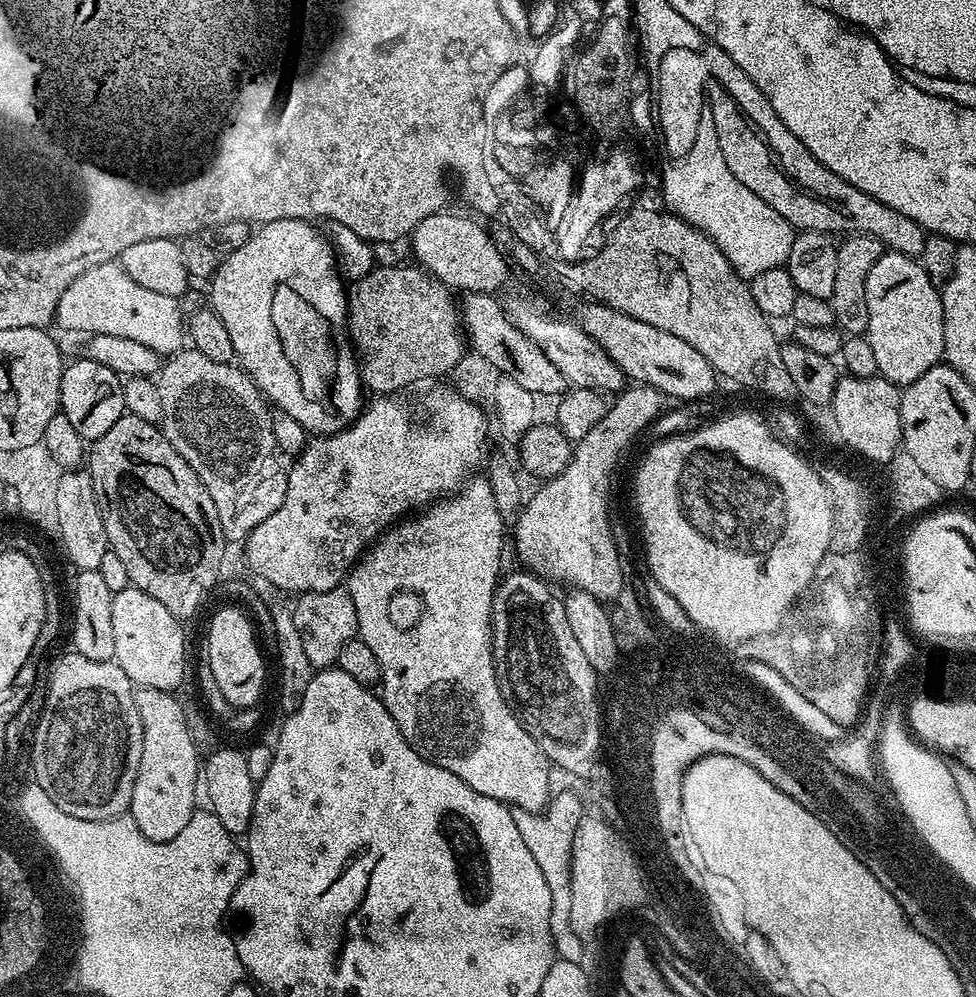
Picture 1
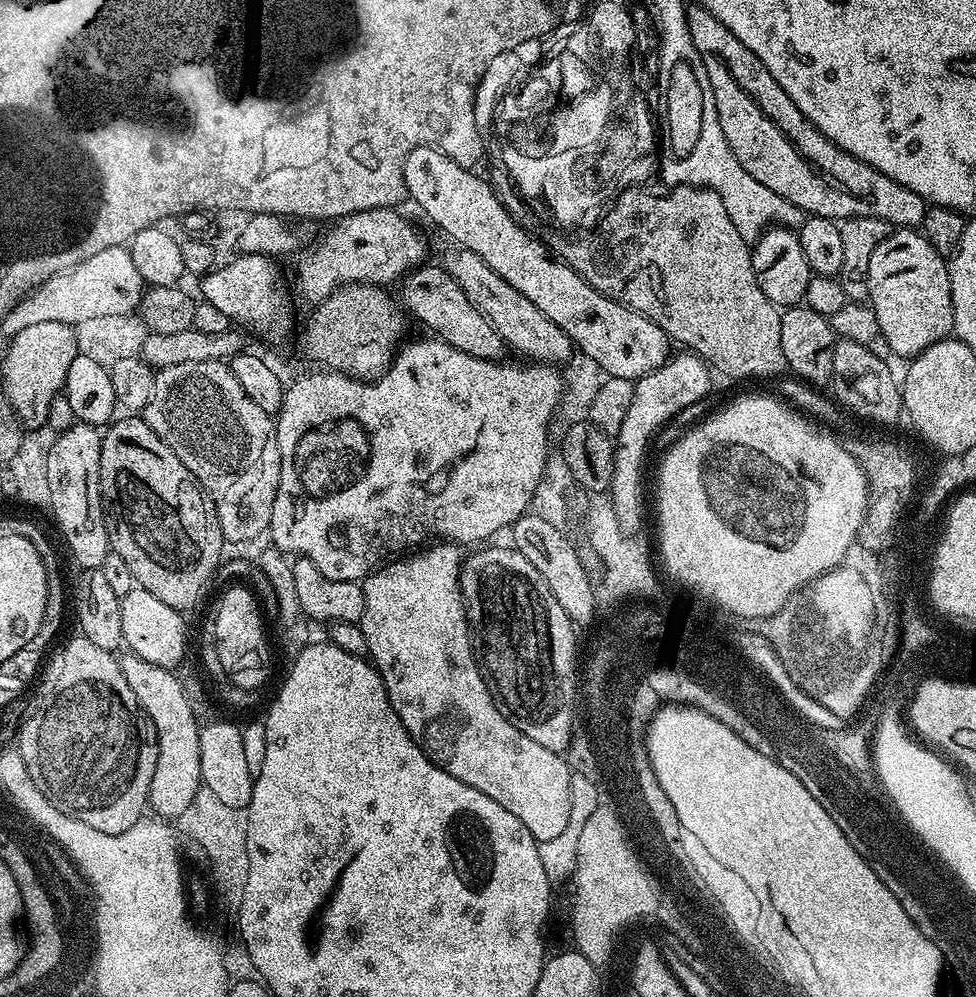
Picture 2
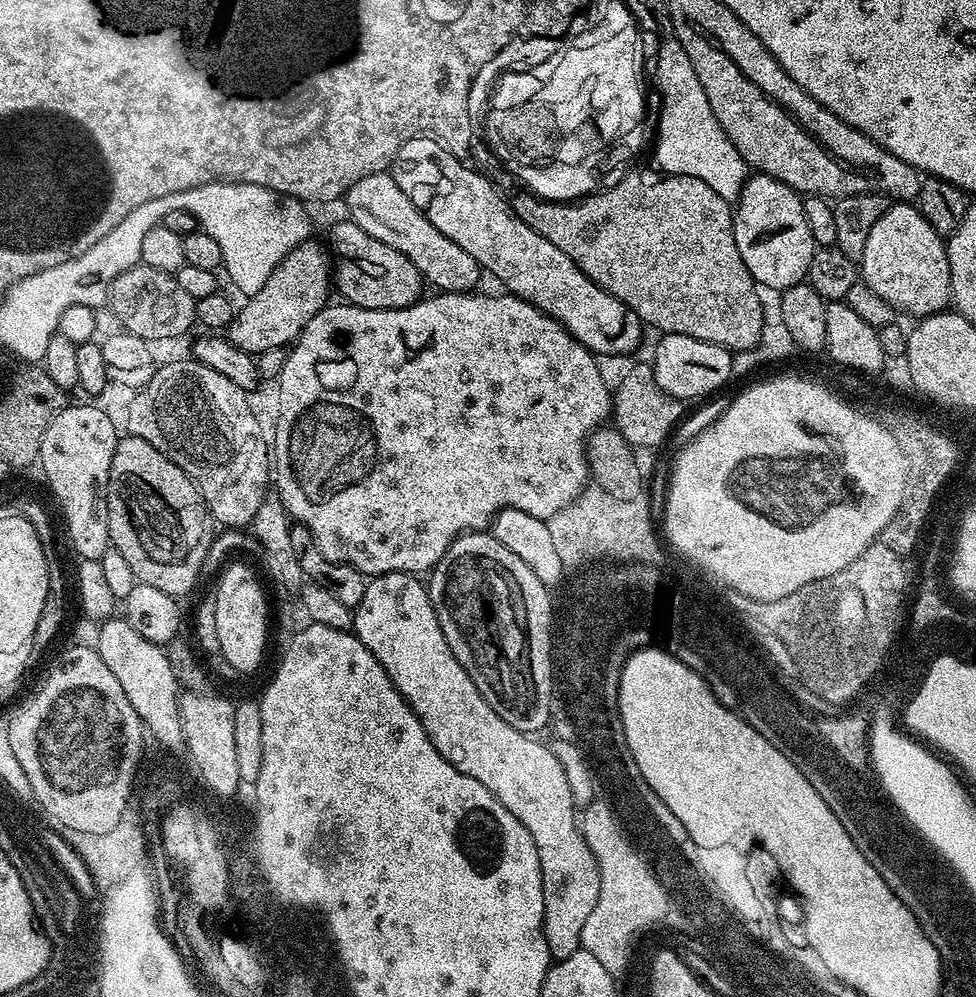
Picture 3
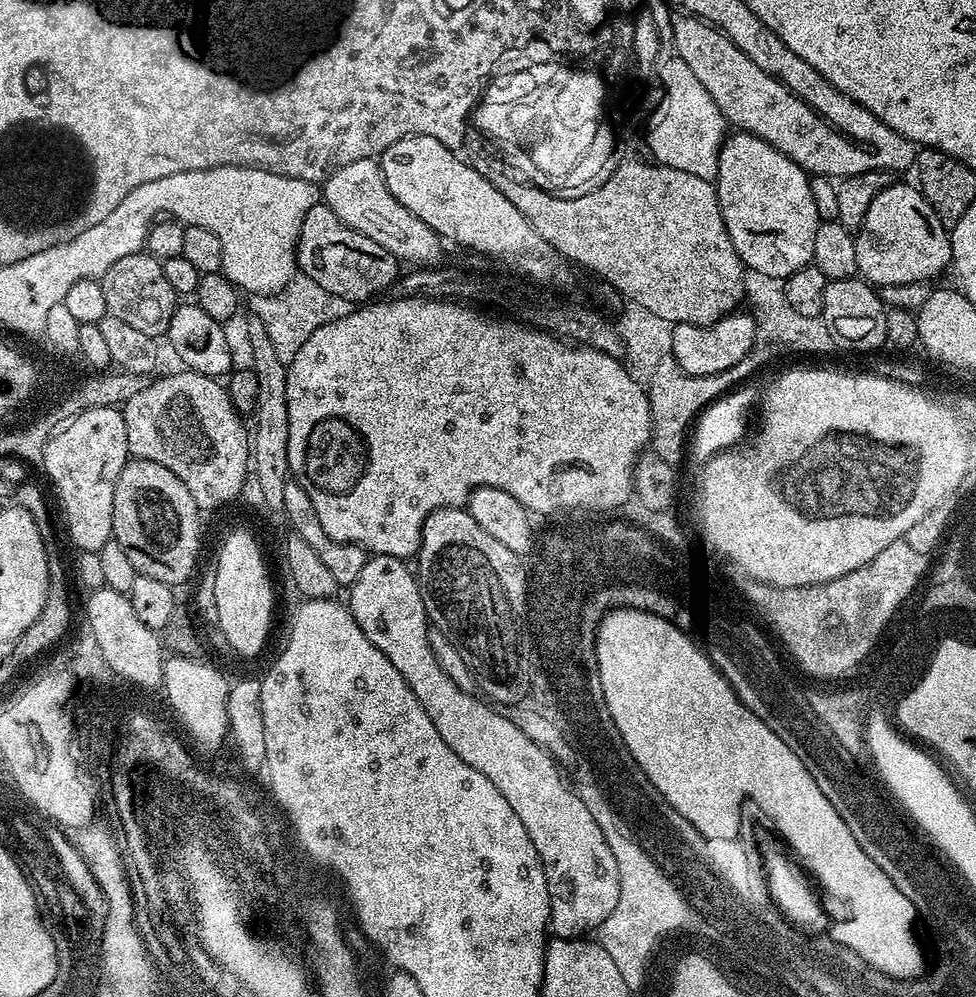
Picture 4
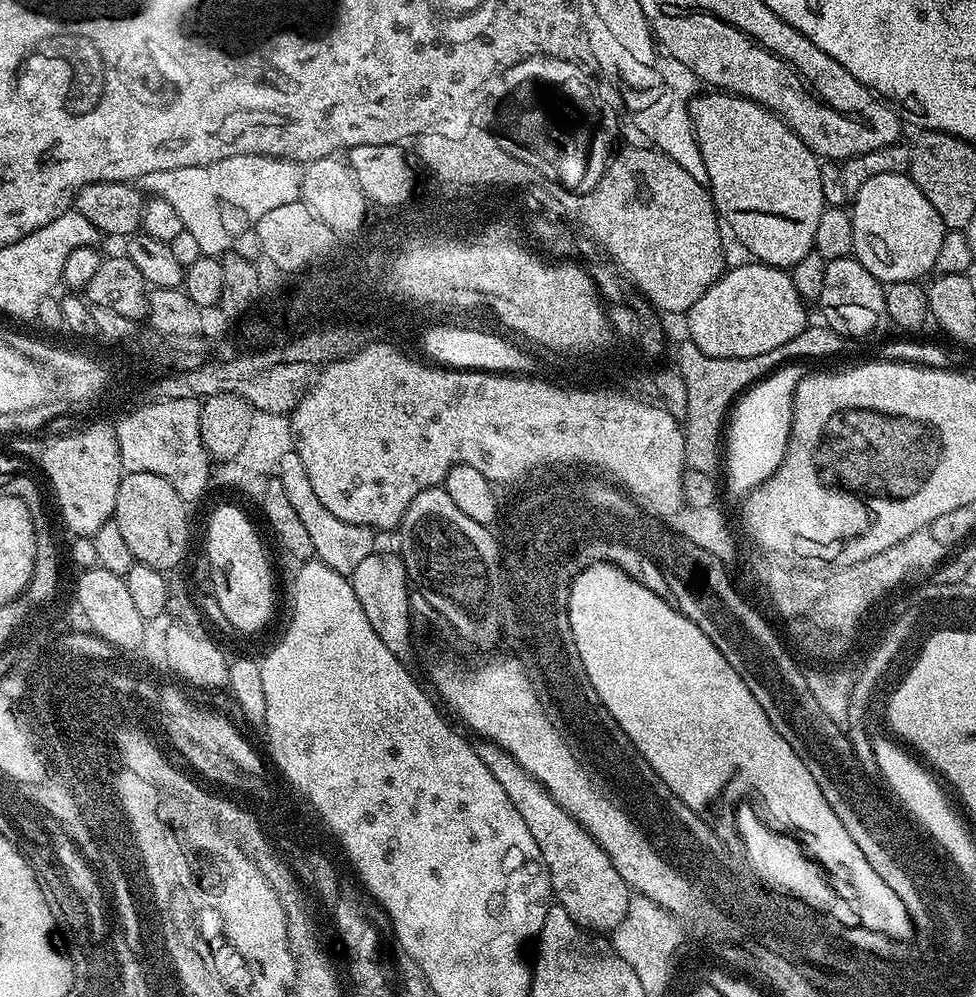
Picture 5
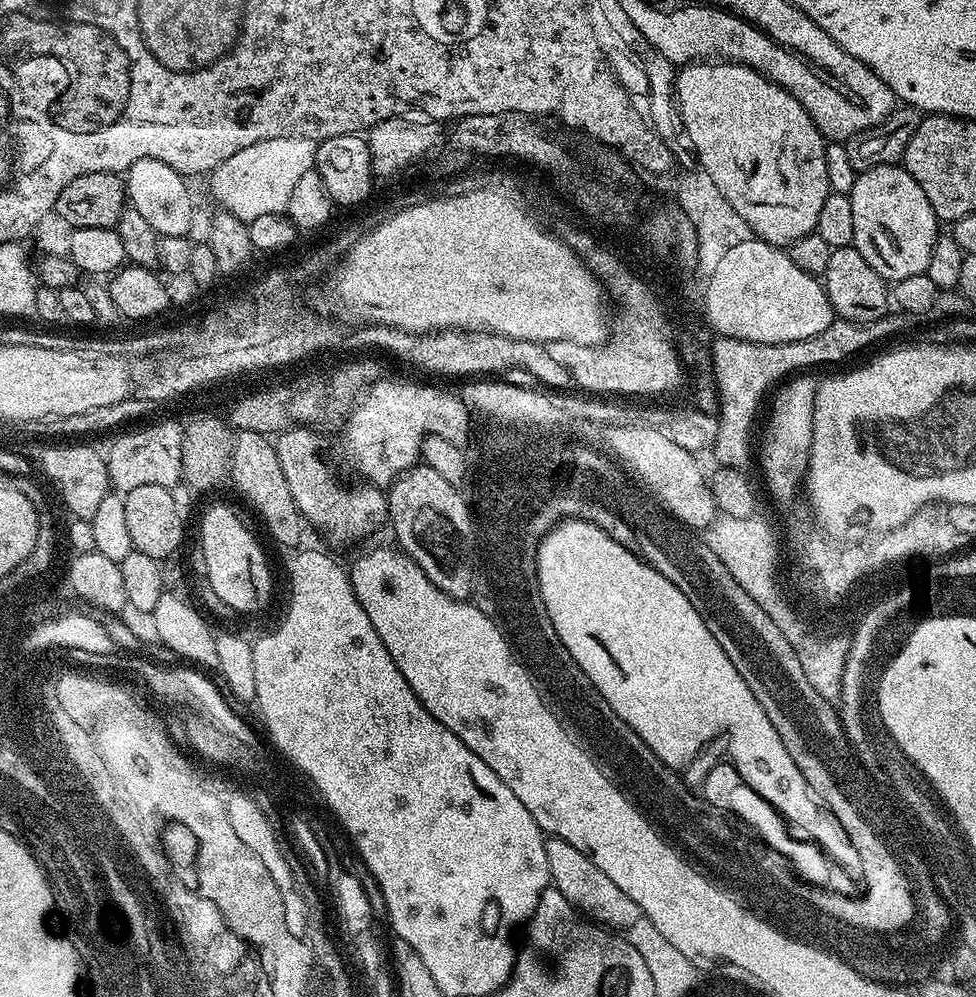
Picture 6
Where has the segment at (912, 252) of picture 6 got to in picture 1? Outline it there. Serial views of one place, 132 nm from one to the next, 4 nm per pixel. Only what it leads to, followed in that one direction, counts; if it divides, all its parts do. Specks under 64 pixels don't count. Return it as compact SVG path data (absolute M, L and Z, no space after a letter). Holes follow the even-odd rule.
M885 251L884 255L878 258L878 262L874 262L874 266L870 266L870 274L866 278L866 306L868 307L868 331L866 337L871 349L874 350L877 373L885 376L891 384L897 386L913 384L918 378L922 378L922 374L926 374L926 370L930 370L944 360L944 302L937 285L933 284L932 279L928 277L919 259L904 256L900 252Z

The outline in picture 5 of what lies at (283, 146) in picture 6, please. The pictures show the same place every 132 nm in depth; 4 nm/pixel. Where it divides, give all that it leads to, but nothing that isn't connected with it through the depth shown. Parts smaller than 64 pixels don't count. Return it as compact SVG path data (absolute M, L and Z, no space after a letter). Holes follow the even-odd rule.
M235 156L202 166L182 166L178 170L154 170L154 174L141 176L138 184L145 193L170 202L170 206L178 210L178 218L182 218L185 232L194 234L194 238L198 238L198 246L203 255L220 258L229 252L237 252L240 256L252 258L258 252L256 243L258 218L262 218L262 214L267 214L278 206L286 206L300 199L303 177L304 168L294 160L281 160L278 156Z

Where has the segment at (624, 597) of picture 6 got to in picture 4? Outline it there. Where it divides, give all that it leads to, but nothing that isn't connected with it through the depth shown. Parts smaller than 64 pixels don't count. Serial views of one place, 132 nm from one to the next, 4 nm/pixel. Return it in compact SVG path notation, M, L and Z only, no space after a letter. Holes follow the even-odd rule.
M617 607L604 616L596 631L596 669L600 671L600 681L602 682L602 690L605 692L606 706L614 718L614 726L617 727L618 734L622 736L630 754L637 760L637 764L646 774L646 778L650 778L650 782L654 784L658 794L662 794L662 798L666 802L670 802L670 806L674 806L674 810L678 810L678 814L682 814L682 818L686 818L686 822L690 822L690 826L697 828L704 836L705 841L721 842L733 839L737 835L738 825L742 819L740 807L743 806L744 799L753 800L760 807L761 814L768 816L769 822L776 827L777 833L775 832L775 835L787 845L791 855L807 869L811 879L819 885L822 892L822 887L824 887L825 893L823 892L823 895L825 897L828 895L830 899L837 900L836 908L840 913L834 916L837 924L831 925L832 931L830 928L832 940L853 951L870 967L892 976L894 980L912 980L925 971L924 956L920 953L920 944L916 941L915 934L912 933L912 923L917 923L918 913L910 902L910 898L906 898L906 894L902 894L902 890L898 890L898 886L894 886L894 882L890 882L890 878L886 878L886 874L882 874L880 867L871 860L870 854L866 854L866 850L862 850L862 846L858 846L858 842L854 842L854 834L846 827L846 822L842 822L840 812L834 810L834 806L830 806L830 798L826 798L826 794L822 794L822 790L818 790L818 782L814 782L810 770L806 770L805 761L798 758L794 751L787 746L786 741L783 741L774 730L770 730L770 726L766 726L766 722L762 722L762 718L755 716L740 701L732 689L732 685L728 684L726 677L715 667L708 654L692 637L681 632L670 621L658 616L655 611Z

